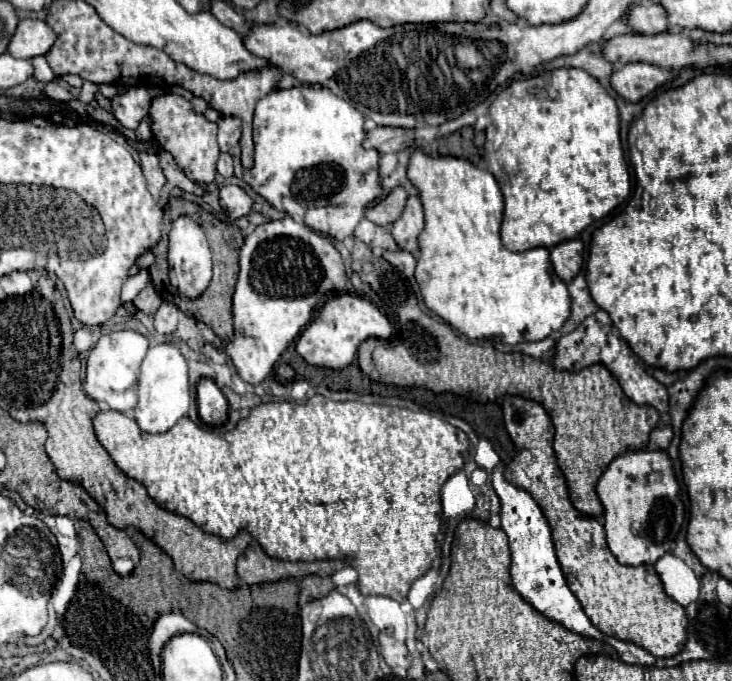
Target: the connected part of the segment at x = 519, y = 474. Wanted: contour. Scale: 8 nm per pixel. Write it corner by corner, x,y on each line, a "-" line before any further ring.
507,396
503,400
503,420
517,448
517,454
505,470
505,478
527,490
539,502
553,530
553,544
563,576
587,618
603,634
629,640
653,656
675,656
687,640
687,616
683,606
665,594
653,566
619,564
607,548
603,526
593,518
581,516
571,506
565,478
553,454
553,424
545,408
521,396

